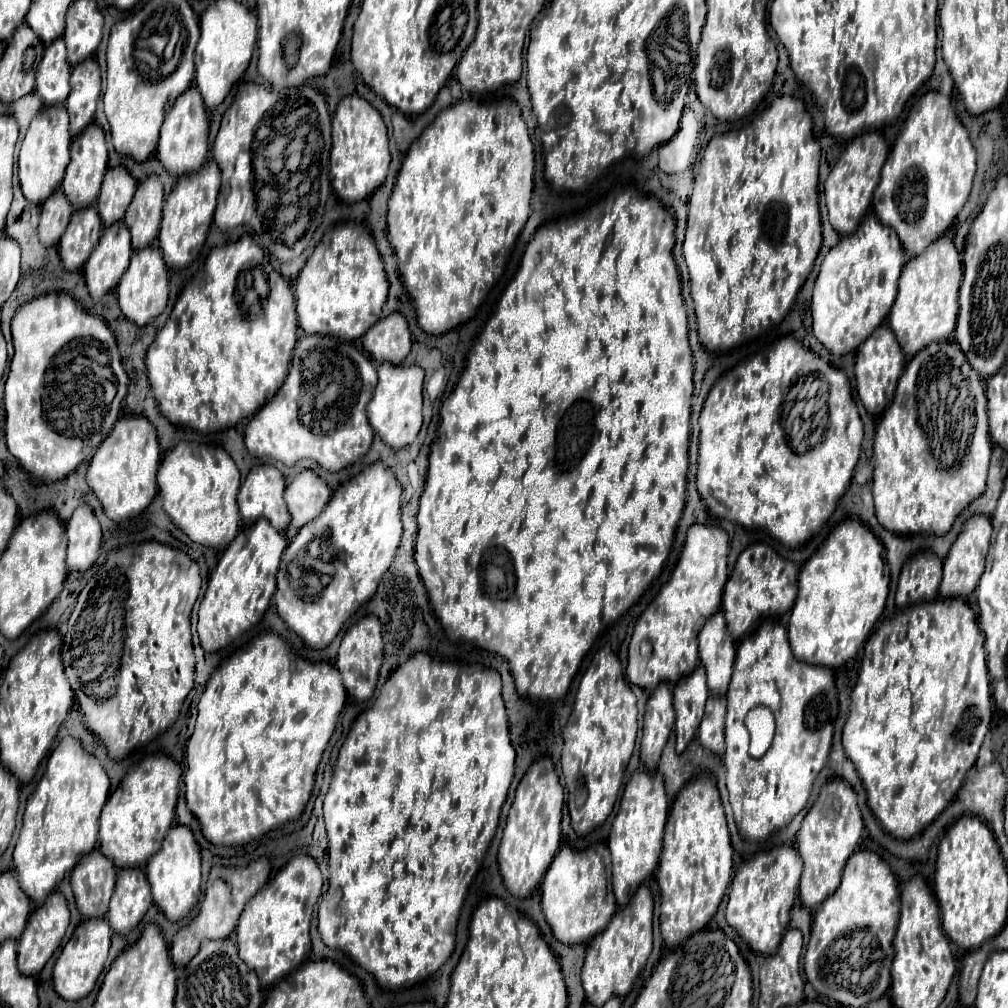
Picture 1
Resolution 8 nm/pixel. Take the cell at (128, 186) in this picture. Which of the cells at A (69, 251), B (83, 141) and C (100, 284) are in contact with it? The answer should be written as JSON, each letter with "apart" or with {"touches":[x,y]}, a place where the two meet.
{"A":{"touches":[99,215]},"B":{"touches":[100,186]},"C":{"touches":[113,223]}}

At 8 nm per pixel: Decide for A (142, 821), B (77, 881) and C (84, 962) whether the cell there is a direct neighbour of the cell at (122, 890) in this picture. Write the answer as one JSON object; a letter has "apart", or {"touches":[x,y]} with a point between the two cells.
{"A":{"touches":[131,867]},"B":{"touches":[111,893]},"C":{"touches":[109,926]}}

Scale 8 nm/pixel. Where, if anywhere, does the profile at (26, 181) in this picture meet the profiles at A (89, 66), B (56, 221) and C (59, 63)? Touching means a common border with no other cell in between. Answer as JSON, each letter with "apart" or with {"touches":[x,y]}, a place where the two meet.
{"A":{"touches":[69,120]},"B":{"touches":[49,195]},"C":{"touches":[53,105]}}

